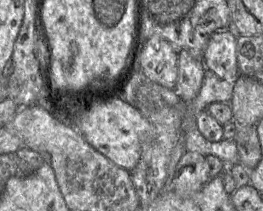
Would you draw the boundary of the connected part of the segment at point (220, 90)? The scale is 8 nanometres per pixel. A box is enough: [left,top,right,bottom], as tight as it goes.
[192,68,237,115]

